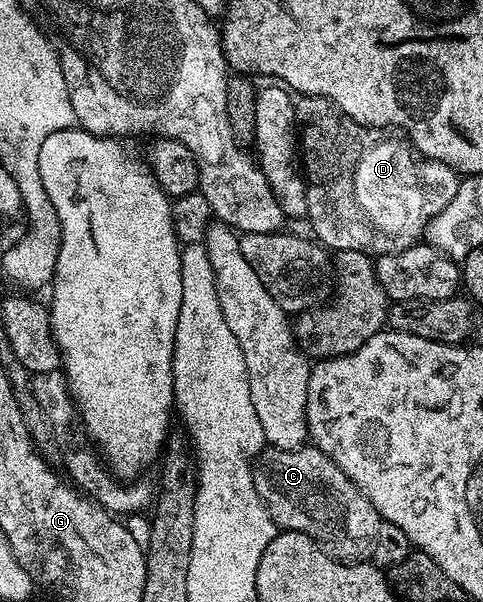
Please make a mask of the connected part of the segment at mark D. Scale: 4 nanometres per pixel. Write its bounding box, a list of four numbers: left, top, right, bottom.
[295,96,461,248]

